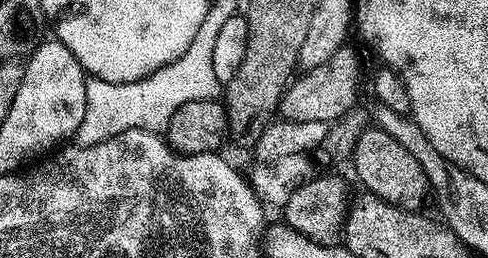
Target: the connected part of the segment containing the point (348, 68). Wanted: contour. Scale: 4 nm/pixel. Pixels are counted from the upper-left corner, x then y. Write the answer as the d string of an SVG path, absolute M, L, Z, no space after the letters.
M342 46L330 60L302 71L290 83L281 97L280 115L286 120L311 120L324 124L335 122L358 103L357 87L360 84L361 60L349 46Z

